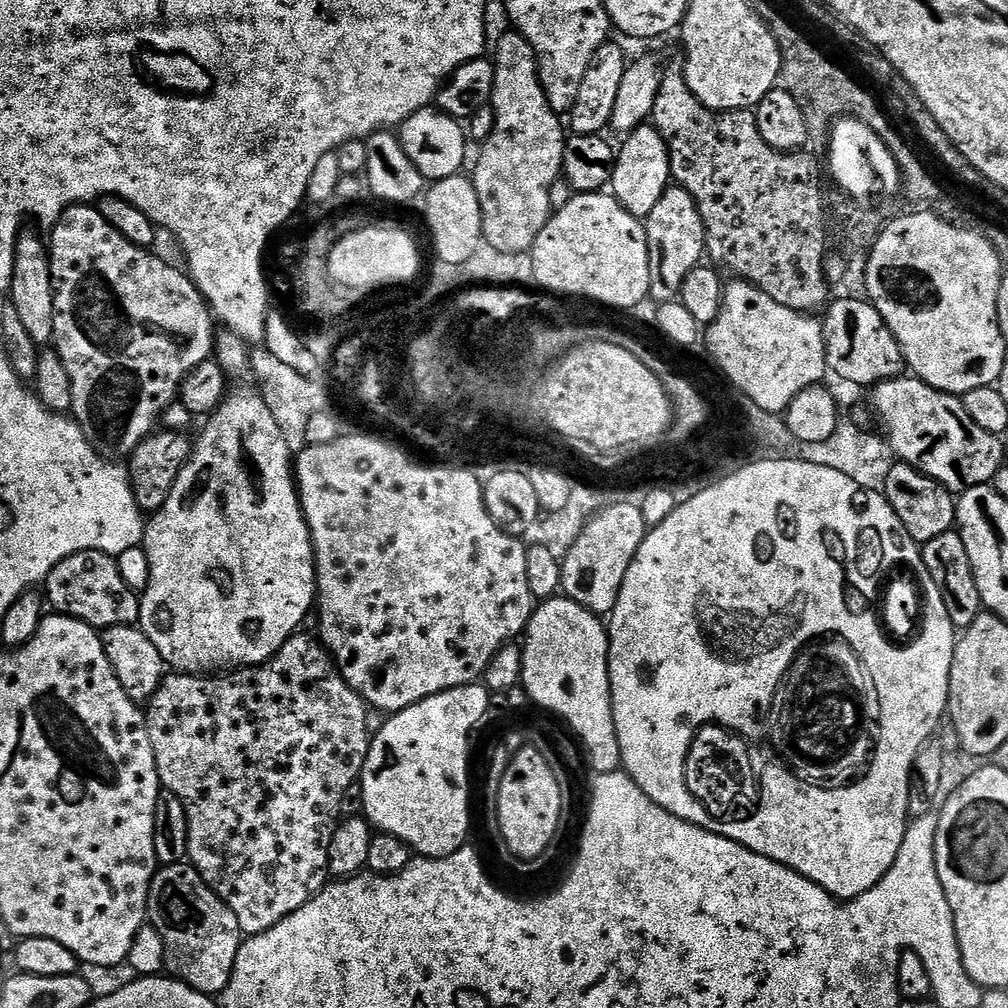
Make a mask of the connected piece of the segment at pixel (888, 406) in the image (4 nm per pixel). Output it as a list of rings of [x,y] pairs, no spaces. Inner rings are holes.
[[[908,374],[898,375],[893,380],[883,380],[882,383],[875,385],[871,392],[872,408],[880,419],[879,431],[888,441],[895,459],[917,468],[919,472],[926,474],[949,492],[959,494],[983,484],[991,485],[998,470],[1005,467],[1003,444],[1005,441],[982,430],[982,426],[973,422],[970,414],[966,414],[966,406],[961,397],[954,396],[951,392],[939,392],[937,388],[931,388],[929,384],[924,384]]]

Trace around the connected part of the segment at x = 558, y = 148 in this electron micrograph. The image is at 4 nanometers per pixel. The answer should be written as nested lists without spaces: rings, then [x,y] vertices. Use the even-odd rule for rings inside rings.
[[[508,30],[496,44],[494,55],[494,78],[492,79],[493,132],[479,145],[480,157],[476,169],[470,172],[474,190],[478,190],[478,202],[482,206],[484,239],[494,250],[503,252],[528,252],[538,238],[542,226],[554,209],[550,202],[550,186],[561,179],[564,167],[564,141],[566,128],[560,125],[561,117],[546,102],[546,94],[540,85],[536,55],[521,32]]]

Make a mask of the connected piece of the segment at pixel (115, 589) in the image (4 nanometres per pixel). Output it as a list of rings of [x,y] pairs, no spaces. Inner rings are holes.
[[[79,552],[54,566],[46,581],[46,600],[57,613],[84,620],[103,630],[115,624],[136,624],[140,618],[140,596],[122,582],[116,557],[105,552]]]

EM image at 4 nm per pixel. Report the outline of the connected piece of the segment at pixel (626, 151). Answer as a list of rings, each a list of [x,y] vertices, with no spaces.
[[[649,123],[627,133],[623,140],[625,141],[622,146],[619,145],[617,151],[610,190],[628,213],[644,220],[647,219],[650,211],[654,210],[655,203],[672,180],[668,146],[660,132]]]

